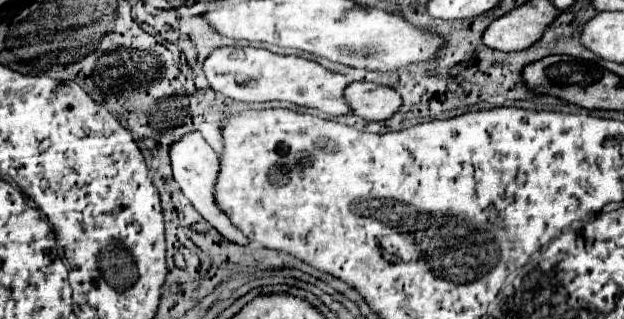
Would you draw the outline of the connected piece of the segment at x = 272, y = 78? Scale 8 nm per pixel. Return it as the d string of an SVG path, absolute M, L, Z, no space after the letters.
M218 48L204 62L204 74L210 86L240 102L266 102L286 100L304 108L318 108L330 116L350 114L350 106L344 100L344 90L350 84L346 76L334 74L314 60L298 56L280 56L262 48Z

